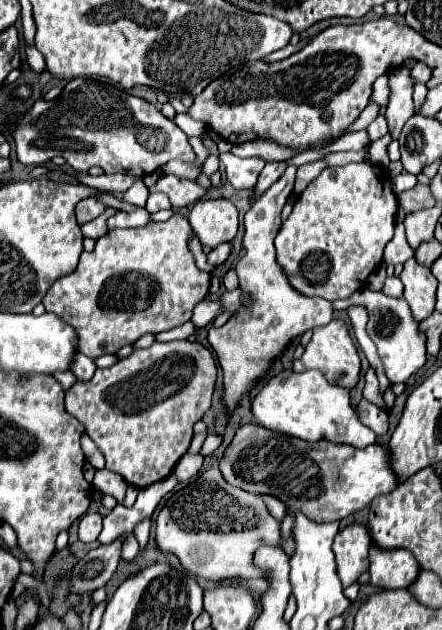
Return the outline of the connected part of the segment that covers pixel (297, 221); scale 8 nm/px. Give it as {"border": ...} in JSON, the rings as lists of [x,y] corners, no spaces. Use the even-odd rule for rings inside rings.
{"border":[[[369,161],[347,163],[343,167],[327,167],[297,197],[291,215],[281,225],[281,231],[275,237],[277,261],[283,271],[287,271],[291,285],[297,291],[303,291],[303,295],[317,295],[327,301],[347,299],[357,289],[361,289],[367,283],[367,277],[381,265],[383,249],[393,237],[397,209],[397,197],[383,169],[373,167]]]}

